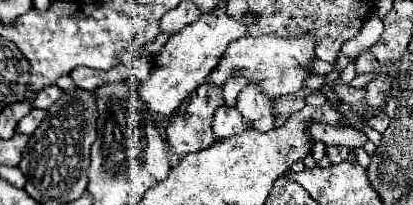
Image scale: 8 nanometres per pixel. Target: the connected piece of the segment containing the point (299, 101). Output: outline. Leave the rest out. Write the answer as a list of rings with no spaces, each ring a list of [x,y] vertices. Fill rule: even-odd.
[[[301,89],[297,93],[289,93],[285,97],[273,99],[273,113],[275,113],[275,127],[281,127],[295,111],[300,111],[306,105],[305,97],[309,89]]]

